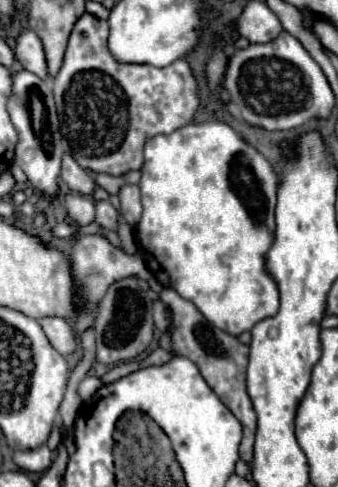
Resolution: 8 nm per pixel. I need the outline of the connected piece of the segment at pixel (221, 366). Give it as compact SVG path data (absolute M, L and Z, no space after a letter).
M164 289L160 293L160 299L170 307L170 313L172 313L172 325L170 325L168 333L172 337L174 351L178 351L178 355L188 357L190 361L198 363L198 369L200 369L204 381L208 383L208 387L232 411L232 415L242 423L244 437L240 443L240 459L246 463L252 463L252 459L254 459L254 435L256 435L256 413L254 413L252 401L246 393L248 345L240 343L234 335L212 327L206 321L206 317L202 317L202 313L198 313L198 309L194 309L194 305L190 301L178 297L178 293L174 293L174 289Z

